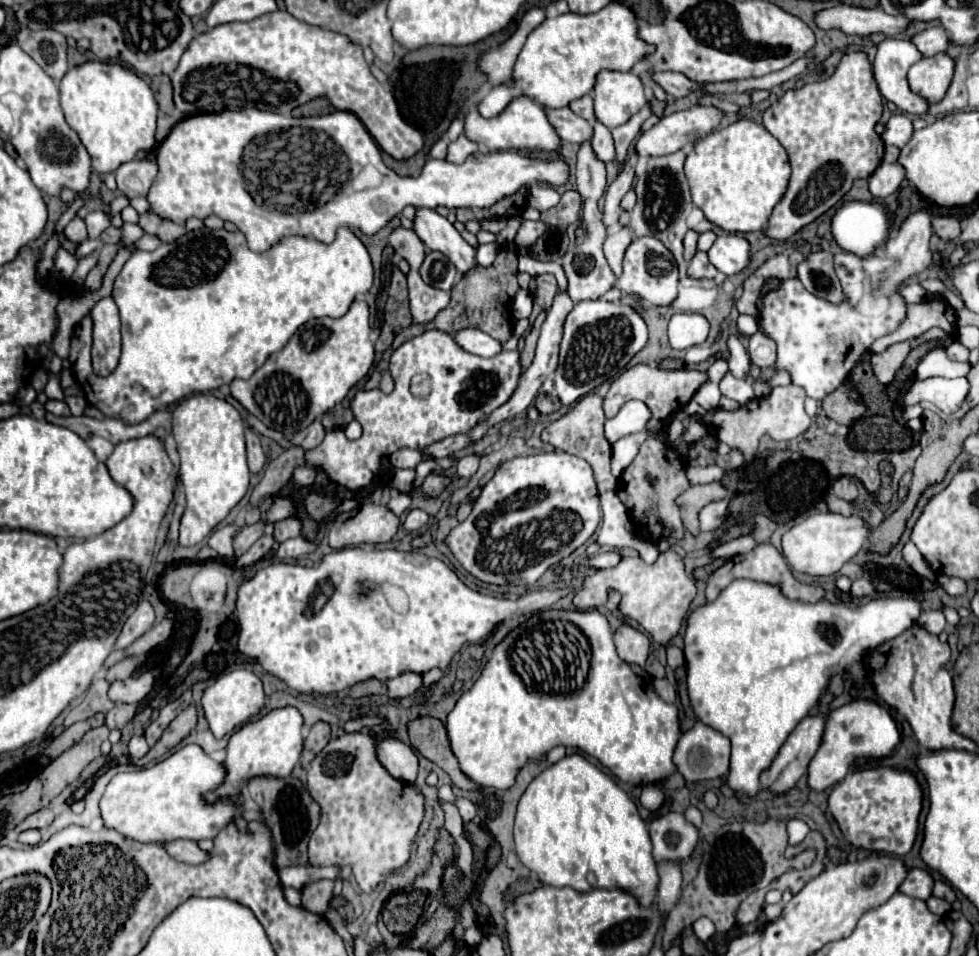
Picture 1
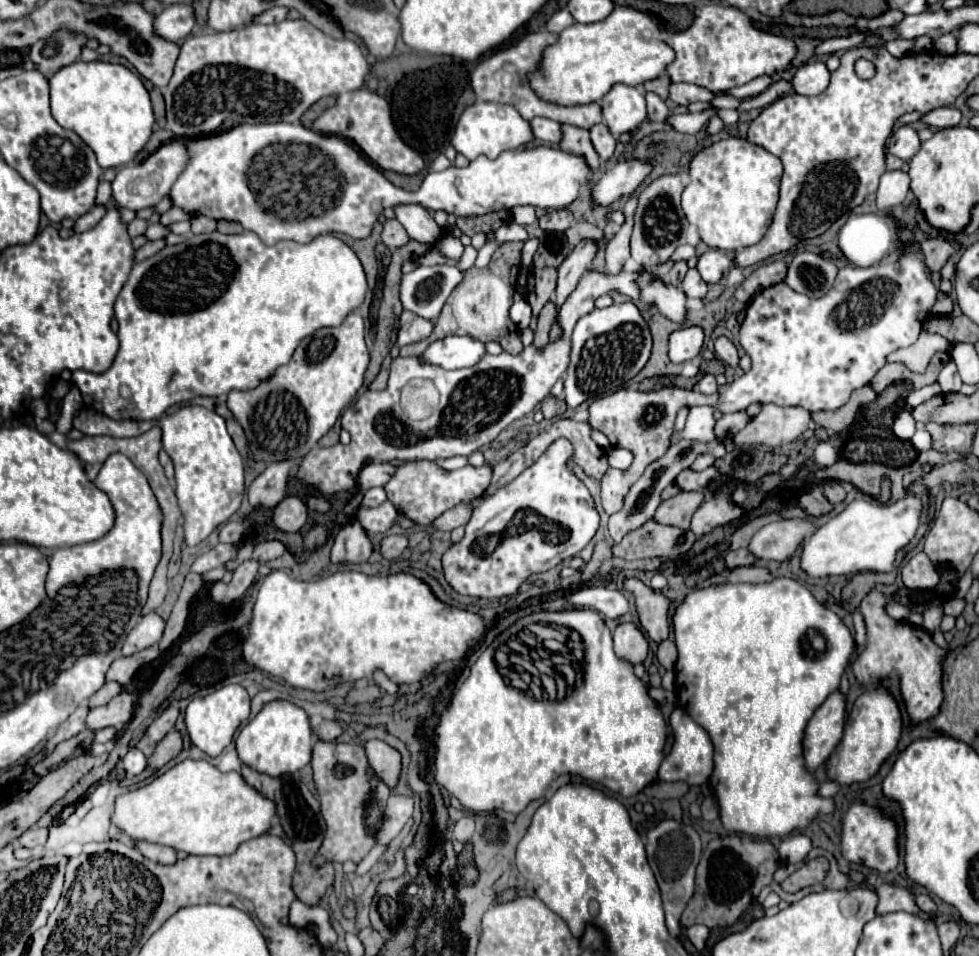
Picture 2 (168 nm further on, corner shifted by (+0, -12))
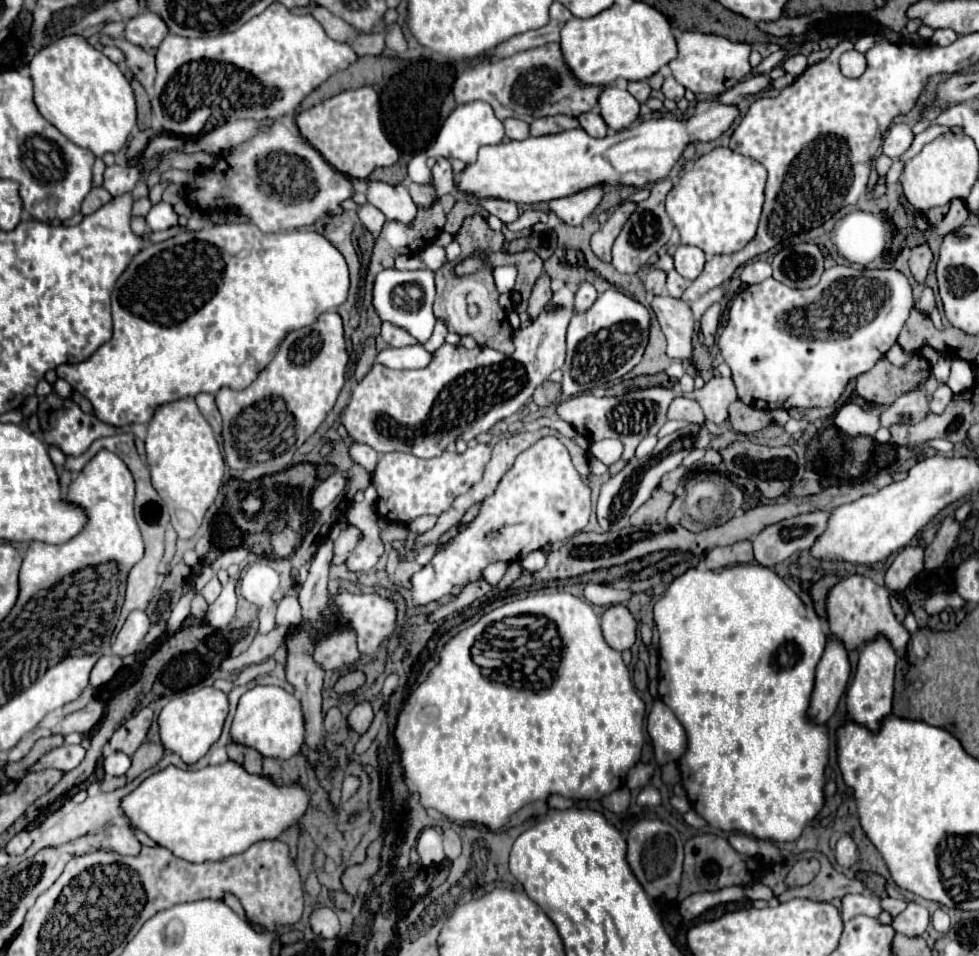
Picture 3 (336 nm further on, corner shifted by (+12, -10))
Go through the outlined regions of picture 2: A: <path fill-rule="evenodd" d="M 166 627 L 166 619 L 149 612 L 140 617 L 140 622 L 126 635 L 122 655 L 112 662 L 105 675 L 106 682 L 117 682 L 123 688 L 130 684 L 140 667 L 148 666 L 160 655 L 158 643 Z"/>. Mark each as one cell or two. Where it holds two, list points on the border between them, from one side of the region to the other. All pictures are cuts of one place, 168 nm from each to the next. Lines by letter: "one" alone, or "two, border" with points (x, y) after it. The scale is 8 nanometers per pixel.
A: two, border (157, 645), (150, 645), (130, 655), (122, 655)

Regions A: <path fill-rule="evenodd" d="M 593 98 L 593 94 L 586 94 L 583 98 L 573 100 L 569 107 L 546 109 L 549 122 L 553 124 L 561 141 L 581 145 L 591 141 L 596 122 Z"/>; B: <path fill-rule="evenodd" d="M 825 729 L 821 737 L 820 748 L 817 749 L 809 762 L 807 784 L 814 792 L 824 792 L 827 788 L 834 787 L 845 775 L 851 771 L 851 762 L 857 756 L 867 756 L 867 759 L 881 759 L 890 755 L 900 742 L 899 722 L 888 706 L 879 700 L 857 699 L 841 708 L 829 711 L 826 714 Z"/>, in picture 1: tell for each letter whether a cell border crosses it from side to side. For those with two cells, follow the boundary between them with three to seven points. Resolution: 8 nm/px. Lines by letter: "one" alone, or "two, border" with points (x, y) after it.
A: two, border (568, 107), (581, 116), (593, 123)
B: one

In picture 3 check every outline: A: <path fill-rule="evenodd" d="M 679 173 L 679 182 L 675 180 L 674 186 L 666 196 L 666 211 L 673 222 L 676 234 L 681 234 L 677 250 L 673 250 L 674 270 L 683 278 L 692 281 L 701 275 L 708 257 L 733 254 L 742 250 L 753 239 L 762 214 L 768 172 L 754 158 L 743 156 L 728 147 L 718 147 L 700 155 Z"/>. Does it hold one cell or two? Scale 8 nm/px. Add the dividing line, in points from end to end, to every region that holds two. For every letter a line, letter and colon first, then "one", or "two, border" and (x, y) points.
A: two, border (678, 244), (694, 245), (707, 257)

